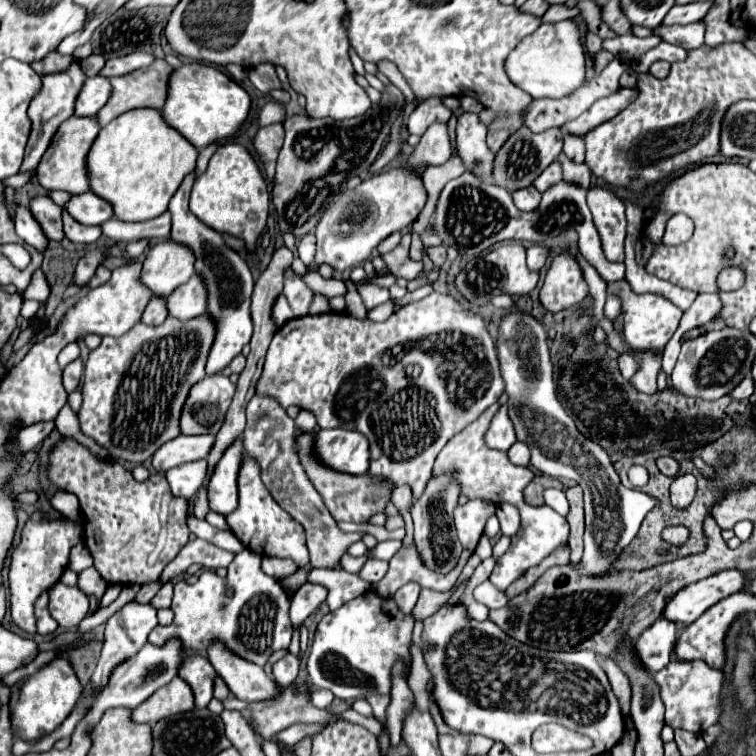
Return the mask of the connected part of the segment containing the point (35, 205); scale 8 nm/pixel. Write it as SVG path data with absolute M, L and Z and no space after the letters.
M36 197L30 203L30 213L36 217L38 225L44 229L44 235L50 241L64 239L62 231L62 207L56 205L50 197Z

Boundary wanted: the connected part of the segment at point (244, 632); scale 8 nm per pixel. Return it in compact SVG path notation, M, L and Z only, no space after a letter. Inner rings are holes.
M244 547L242 553L238 553L230 563L226 579L218 577L214 571L204 569L194 585L178 581L174 585L172 599L174 621L168 627L156 627L150 633L148 641L152 645L164 645L168 643L168 639L180 639L184 651L202 653L202 647L208 649L208 645L220 639L226 649L232 649L232 653L240 653L242 659L266 667L268 657L274 651L286 649L290 645L292 623L288 615L290 601L280 581L268 577L262 571L260 561L260 555ZM226 585L234 587L234 597L226 597Z

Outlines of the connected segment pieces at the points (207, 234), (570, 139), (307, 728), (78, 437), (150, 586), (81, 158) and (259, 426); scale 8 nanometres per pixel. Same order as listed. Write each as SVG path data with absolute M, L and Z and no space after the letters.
M194 171L184 177L168 209L172 213L172 239L180 245L188 245L188 249L194 253L196 257L194 269L200 277L204 277L204 285L208 289L206 313L212 313L212 317L216 317L216 341L212 343L208 363L206 363L206 373L214 375L214 373L220 373L242 351L244 345L250 343L250 337L252 337L250 295L254 289L254 279L246 259L238 251L228 247L220 233L210 229L202 221L198 221L198 217L188 211L188 199L190 199L194 179L196 179Z
M566 133L564 135L564 153L576 163L584 163L584 141L582 141L582 137Z
M290 725L288 729L284 729L284 731L280 731L280 733L276 735L276 741L292 747L292 745L296 745L300 739L304 739L306 735L314 737L316 733L320 733L322 727L324 727L324 725Z
M64 405L64 407L60 409L60 413L58 413L58 417L56 417L56 429L58 429L58 433L60 433L62 437L74 437L74 441L80 441L84 447L92 449L92 451L96 453L96 457L100 457L102 461L104 461L104 459L110 459L110 453L108 453L104 447L100 447L94 439L86 437L86 435L80 431L78 417L76 417L76 413L74 413L68 405Z
M156 579L154 583L146 583L134 601L140 601L140 603L150 603L150 599L158 593L158 589L160 589L160 587L162 587L160 579Z
M70 117L68 121L64 121L64 125L60 125L60 129L54 133L52 145L48 147L48 151L44 153L44 157L36 169L38 183L48 191L62 189L72 195L90 191L88 173L86 173L86 155L94 143L98 131L100 131L100 125L94 117Z
M254 395L252 401L248 403L246 409L246 429L244 429L244 449L246 455L256 459L262 471L262 483L274 497L274 501L288 511L304 529L306 529L306 539L308 539L308 551L310 551L310 565L312 567L324 567L324 569L334 569L336 563L340 563L340 557L346 553L348 545L364 537L366 533L356 531L356 533L344 533L338 529L336 521L332 519L330 511L322 503L318 491L310 483L308 475L304 473L304 467L300 465L300 457L296 453L296 429L294 429L294 419L286 415L286 411L278 405L276 399L264 397L264 395Z

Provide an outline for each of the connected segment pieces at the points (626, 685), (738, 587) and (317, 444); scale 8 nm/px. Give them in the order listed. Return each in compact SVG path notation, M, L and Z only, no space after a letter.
M598 657L600 665L604 667L610 683L612 683L612 689L620 701L620 707L622 707L622 713L626 717L630 717L630 701L632 701L632 687L630 687L630 681L628 681L628 675L622 673L622 669L618 665L614 665L614 659L608 659L608 657Z
M730 569L720 571L712 577L696 581L680 589L680 593L672 595L664 607L662 619L672 621L676 625L690 625L694 623L708 607L718 603L720 599L738 593L746 587L746 575Z
M326 429L314 437L314 455L328 469L364 475L370 465L368 439L358 431Z

